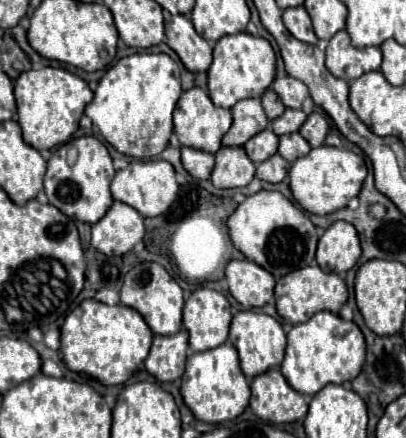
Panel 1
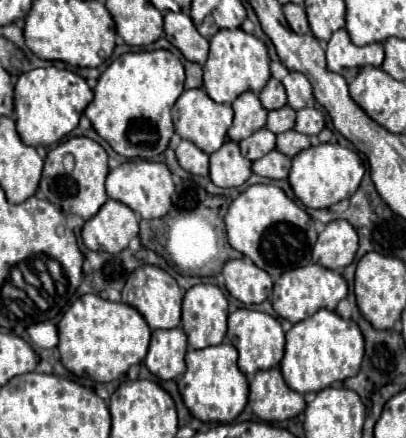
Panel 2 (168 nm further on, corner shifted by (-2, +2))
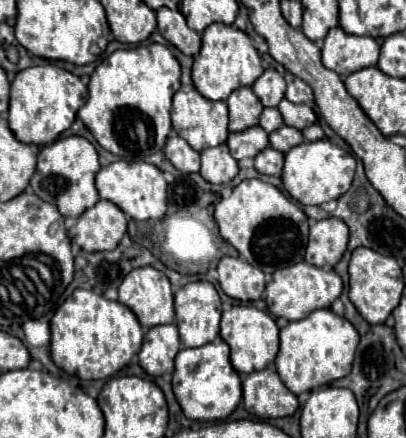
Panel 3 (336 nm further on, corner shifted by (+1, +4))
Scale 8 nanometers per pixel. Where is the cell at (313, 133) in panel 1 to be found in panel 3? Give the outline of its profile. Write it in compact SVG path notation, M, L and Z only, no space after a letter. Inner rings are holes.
M283 99L277 105L277 109L281 111L285 125L289 125L289 127L305 129L307 125L313 125L317 121L317 117L315 117L315 113L313 113L313 109L309 105L295 105L295 103Z

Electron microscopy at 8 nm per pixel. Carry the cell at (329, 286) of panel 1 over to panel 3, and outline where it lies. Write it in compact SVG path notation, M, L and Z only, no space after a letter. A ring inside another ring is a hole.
M301 261L293 267L285 267L273 273L265 289L265 303L271 315L297 321L297 319L305 319L309 313L317 309L331 307L331 303L341 295L341 291L343 291L343 281L335 271L325 271L321 267L313 267Z

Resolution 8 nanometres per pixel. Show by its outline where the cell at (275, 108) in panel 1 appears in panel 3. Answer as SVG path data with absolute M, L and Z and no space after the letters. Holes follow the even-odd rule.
M265 69L263 75L251 85L255 95L265 107L277 107L279 101L285 97L285 79L275 69Z

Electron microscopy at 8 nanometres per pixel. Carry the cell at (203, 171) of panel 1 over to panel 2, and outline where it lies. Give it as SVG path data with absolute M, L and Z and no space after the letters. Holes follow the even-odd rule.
M180 141L180 145L176 147L176 157L184 171L200 177L208 175L208 155L202 149L198 149L194 143Z

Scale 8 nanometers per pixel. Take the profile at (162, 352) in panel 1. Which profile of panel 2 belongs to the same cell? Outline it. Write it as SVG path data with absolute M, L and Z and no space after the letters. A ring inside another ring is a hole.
M180 327L168 331L156 329L152 331L150 349L144 363L158 379L178 379L186 371L186 349L186 333Z

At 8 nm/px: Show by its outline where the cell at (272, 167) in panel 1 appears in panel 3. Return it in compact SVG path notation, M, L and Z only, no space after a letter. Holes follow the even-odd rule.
M265 147L255 157L255 169L263 175L281 175L283 159L285 159L285 155L281 151L275 151L273 147Z

